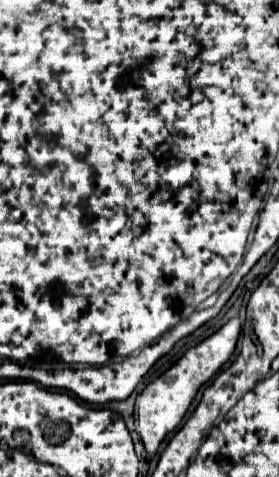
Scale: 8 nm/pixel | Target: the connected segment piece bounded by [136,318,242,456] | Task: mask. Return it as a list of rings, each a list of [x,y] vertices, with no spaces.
[[[232,318],[228,324],[224,324],[216,334],[206,338],[202,344],[190,348],[168,372],[164,372],[158,380],[148,384],[144,388],[144,392],[136,398],[136,410],[138,410],[136,432],[140,434],[142,444],[150,456],[156,454],[160,442],[172,430],[178,428],[178,424],[182,422],[184,414],[188,412],[188,408],[190,408],[196,392],[200,390],[200,386],[206,384],[230,360],[230,356],[236,348],[238,336],[240,336],[240,328],[242,328],[240,318]]]

